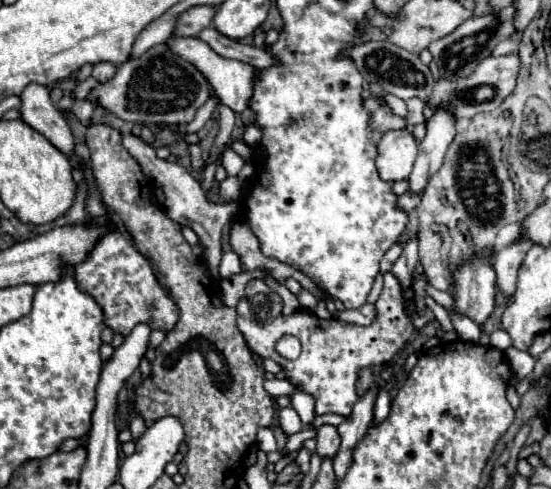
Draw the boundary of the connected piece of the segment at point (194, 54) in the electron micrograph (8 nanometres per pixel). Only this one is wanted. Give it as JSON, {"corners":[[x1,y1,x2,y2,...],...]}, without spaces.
{"corners":[[171,36,167,42,167,48,181,56,183,60,189,60,191,64,195,64,195,68,199,72,205,74,205,78,209,80,209,84,213,86,215,94,219,96,221,104,229,106,233,112,243,112,247,106,249,106,249,100,251,100,251,94,253,94,253,86,259,82,259,70,251,64,245,64,245,62,237,62,237,60,227,60,227,58,221,58,219,54,215,54,211,48,207,48,207,44,203,44,201,40,195,40,195,38,183,38,183,36]]}

